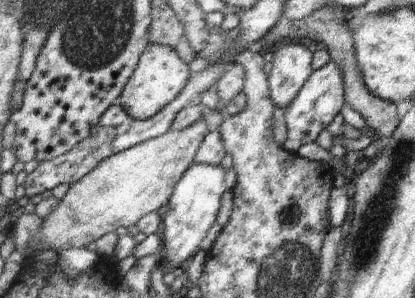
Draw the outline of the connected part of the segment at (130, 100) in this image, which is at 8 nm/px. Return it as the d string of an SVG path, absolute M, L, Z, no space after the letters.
M155 43L148 44L140 56L130 80L126 82L117 103L131 118L151 118L184 90L184 86L188 84L191 75L189 66L184 63L184 60L180 60L172 48Z

